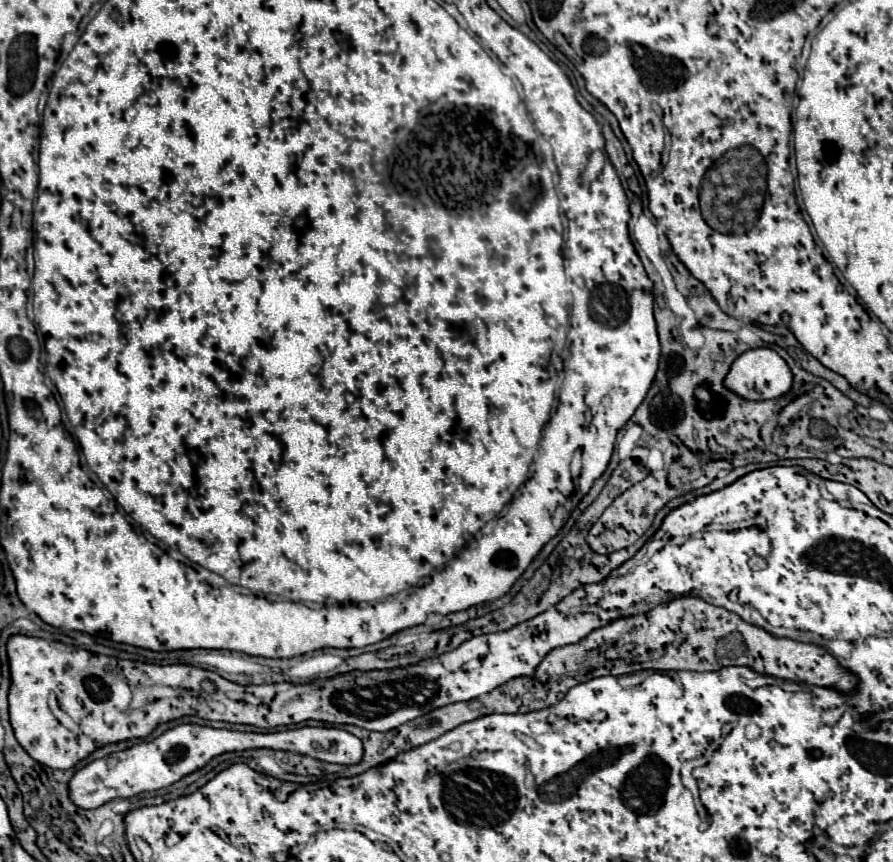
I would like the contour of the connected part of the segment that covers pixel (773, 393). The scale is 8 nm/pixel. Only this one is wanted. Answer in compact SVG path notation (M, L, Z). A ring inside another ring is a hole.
M772 348L746 350L730 366L730 370L724 378L724 386L728 386L728 390L732 390L734 394L738 394L740 398L746 398L746 400L778 398L792 388L792 372L790 372L788 364Z

